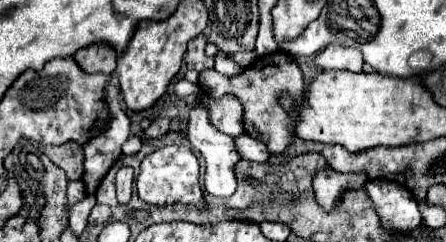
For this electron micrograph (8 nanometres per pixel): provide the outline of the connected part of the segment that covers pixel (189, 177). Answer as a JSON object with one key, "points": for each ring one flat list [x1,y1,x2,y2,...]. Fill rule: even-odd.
{"points":[[187,146,159,148,141,162,141,172,137,176,139,198,153,204,177,204,187,202,189,206,203,206,203,190,199,184,199,162]]}

